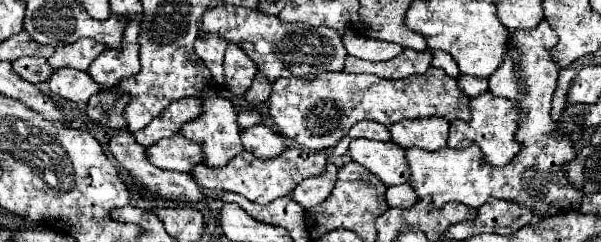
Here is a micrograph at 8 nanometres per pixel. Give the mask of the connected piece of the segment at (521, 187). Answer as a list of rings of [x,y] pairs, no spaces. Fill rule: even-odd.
[[[545,20],[533,30],[515,30],[513,42],[505,52],[503,64],[489,76],[489,92],[493,92],[495,96],[515,100],[517,106],[521,108],[521,120],[519,120],[519,128],[517,128],[515,136],[523,148],[517,154],[517,158],[513,158],[509,164],[497,168],[497,166],[489,166],[483,162],[483,154],[475,144],[469,148],[463,148],[463,150],[453,150],[453,148],[445,146],[437,152],[423,152],[421,148],[409,148],[407,150],[407,162],[411,166],[409,184],[413,186],[413,190],[417,192],[419,198],[431,196],[435,208],[443,208],[447,202],[461,202],[461,204],[479,208],[487,202],[487,198],[501,198],[501,200],[509,200],[513,204],[521,204],[521,208],[529,208],[535,216],[541,216],[541,218],[549,216],[551,206],[561,212],[579,210],[583,192],[573,188],[565,180],[565,174],[563,174],[563,166],[569,164],[569,160],[573,160],[573,156],[577,156],[577,154],[573,150],[571,140],[559,140],[557,122],[551,120],[551,98],[557,88],[557,72],[559,72],[557,64],[551,58],[551,48],[555,44],[557,44],[557,34],[549,28],[549,24]]]

